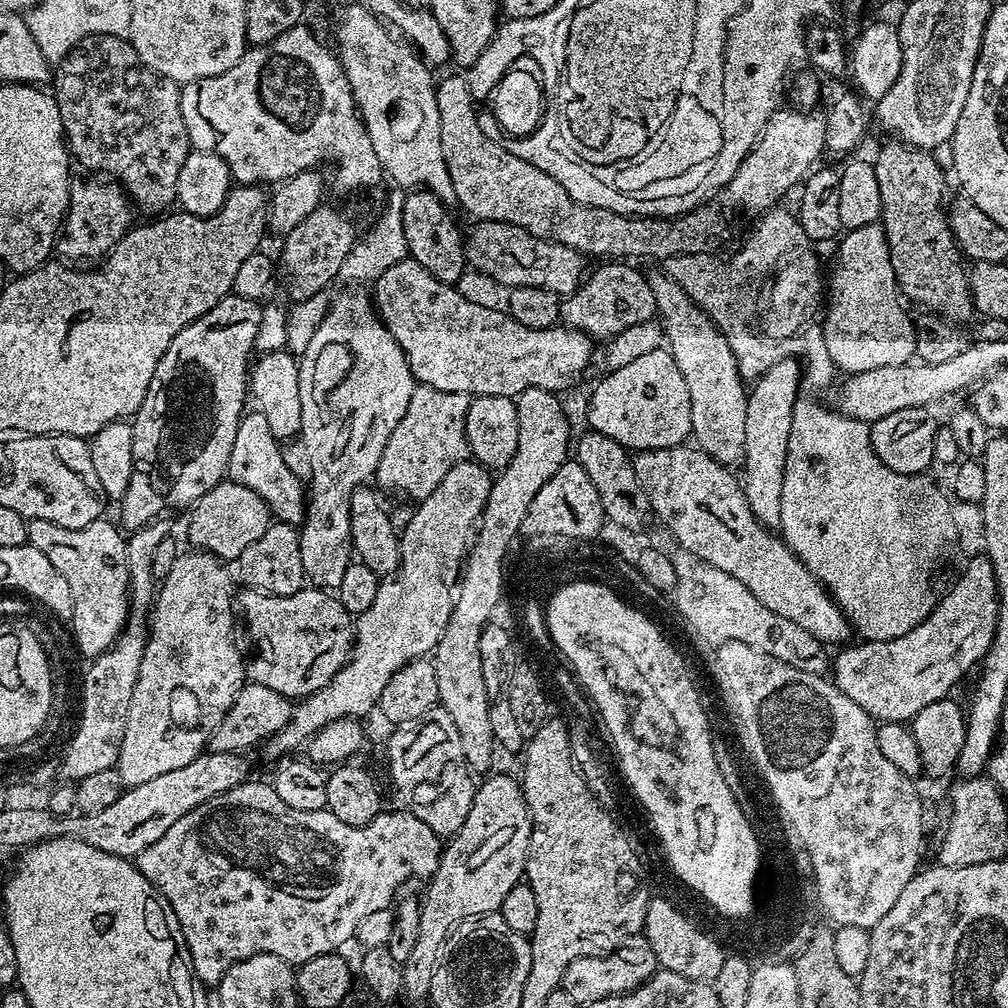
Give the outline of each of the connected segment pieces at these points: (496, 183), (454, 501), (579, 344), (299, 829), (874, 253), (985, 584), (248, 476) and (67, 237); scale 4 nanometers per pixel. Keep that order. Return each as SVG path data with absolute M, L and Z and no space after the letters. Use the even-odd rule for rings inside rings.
M463 75L448 76L436 84L436 106L442 158L446 160L446 170L456 195L455 203L461 204L476 220L513 224L543 240L570 246L588 258L645 256L650 260L648 262L662 262L658 260L712 252L728 228L724 221L724 208L732 212L745 208L748 212L760 214L777 207L783 201L780 199L813 171L815 160L826 152L825 113L780 106L766 122L760 139L746 154L734 178L730 178L728 185L711 198L697 204L691 212L671 218L623 216L614 210L574 202L574 198L570 198L570 194L550 178L550 174L518 158L518 154L510 154L510 150L490 139L482 126L478 126L478 109Z
M465 458L455 464L438 482L436 489L415 505L416 513L408 520L408 525L399 533L399 564L392 575L380 580L378 594L374 594L374 602L365 612L359 613L354 624L354 639L350 645L350 655L339 670L324 686L316 692L303 697L291 710L291 716L280 732L275 732L267 741L268 752L275 758L291 753L291 748L303 745L309 737L320 730L322 726L334 720L347 718L364 718L368 711L373 711L379 701L380 694L386 682L393 673L411 660L427 657L435 649L448 614L452 610L454 599L453 585L448 585L448 575L452 568L459 569L466 559L466 549L478 520L478 513L487 497L488 489L492 487L493 477L483 464L477 464Z
M409 258L402 262L394 262L394 266L390 266L374 281L374 288L376 288L376 296L374 292L374 307L380 320L390 330L394 342L398 342L398 346L412 371L412 379L417 385L425 384L434 390L446 390L447 392L466 392L472 398L477 396L511 396L515 398L523 388L541 388L547 392L555 393L560 390L556 388L566 387L575 376L582 375L592 364L593 337L586 335L584 332L579 332L576 328L567 326L553 326L542 330L534 330L530 326L522 326L522 322L518 322L515 318L509 316L507 311L500 309L499 312L496 308L487 308L486 305L479 304L478 301L471 300L468 296L463 296L458 290L459 287L443 284L441 280L430 275L417 260Z
M252 778L217 796L210 797L198 806L194 806L186 814L182 814L156 842L137 853L134 857L134 863L136 869L156 887L160 899L164 901L167 911L178 929L183 951L186 953L186 959L195 979L201 985L209 984L212 986L224 975L224 970L228 965L236 963L237 960L245 960L258 952L277 956L296 966L305 964L310 958L321 956L323 952L336 952L339 949L339 944L353 939L358 922L362 918L366 918L366 914L374 914L374 910L389 907L392 892L398 891L411 876L431 878L440 865L441 837L437 836L434 830L430 830L430 826L426 826L426 822L422 822L422 818L414 818L414 814L410 814L407 810L399 811L381 810L377 812L370 823L363 824L361 828L346 826L346 822L334 818L334 814L324 808L306 810L305 812L292 810L286 806L285 802L282 802L281 798L278 798L271 783L259 784L255 778Z
M875 222L851 228L837 246L832 272L828 274L824 322L820 324L831 361L846 374L909 363L916 353L915 321L900 302L883 225Z
M987 554L981 556L970 556L963 561L964 569L960 572L960 577L952 584L952 589L942 595L935 601L932 608L932 612L929 613L924 620L919 621L917 625L914 625L908 632L902 634L900 637L890 638L889 640L867 640L859 642L853 648L844 646L839 649L840 652L836 658L831 661L830 664L830 679L833 684L836 685L838 690L842 690L842 694L846 694L846 698L850 698L854 702L858 702L858 706L862 706L862 710L866 710L866 714L872 717L876 722L908 722L912 717L918 714L918 710L923 710L924 707L930 706L930 702L938 702L945 699L949 695L948 692L968 671L975 669L977 665L983 661L984 655L988 653L990 646L992 645L992 638L996 633L996 622L998 620L998 606L1000 605L1000 599L996 593L996 579L994 578L994 566L990 562L990 558Z
M251 410L245 411L238 422L234 442L230 446L226 476L235 484L241 484L254 490L254 494L258 494L260 504L268 507L267 511L277 521L296 526L304 518L306 488L301 477L295 476L288 469L288 460L280 457L279 447L281 448L281 445L276 437L268 431L266 418L262 418L262 414ZM300 483L302 484L300 485Z
M111 178L92 179L96 180L73 179L68 190L68 208L60 222L60 231L54 245L55 251L61 252L65 256L61 257L68 262L103 260L109 250L128 233L133 223L133 209L130 207L128 194L119 183Z

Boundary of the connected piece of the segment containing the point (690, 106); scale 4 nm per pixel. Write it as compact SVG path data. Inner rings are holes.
M681 94L676 100L667 126L658 139L662 142L662 152L658 150L658 158L656 154L645 154L635 169L630 171L623 169L621 177L614 178L612 181L617 188L637 192L651 183L658 180L667 181L669 178L684 183L694 174L698 174L698 170L707 167L709 162L714 162L714 158L718 158L718 150L722 150L724 141L724 125L718 117L710 114L705 101L700 101L696 96ZM642 162L648 162L648 168Z

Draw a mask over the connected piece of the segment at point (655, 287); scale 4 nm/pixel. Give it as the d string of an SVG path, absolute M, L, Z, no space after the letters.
M661 267L648 268L645 269L644 276L647 286L653 291L664 342L674 362L677 363L682 378L685 379L686 390L689 391L691 435L695 438L693 441L701 451L714 458L719 464L725 467L737 467L741 465L744 456L748 392L745 381L742 380L737 368L737 359L734 358L733 350L720 332L720 328L713 322L711 315L688 295L687 289L682 284L680 286L674 279L658 269Z

